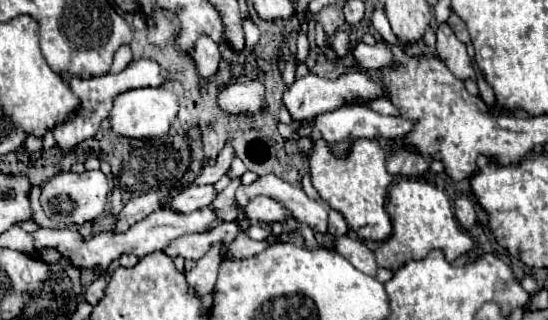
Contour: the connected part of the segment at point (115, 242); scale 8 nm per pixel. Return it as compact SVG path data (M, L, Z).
M161 208L161 210L149 214L147 218L139 220L137 224L133 224L123 234L111 230L111 232L99 232L99 234L91 236L89 240L85 240L77 230L69 230L69 228L39 228L31 236L33 236L33 242L35 242L35 250L45 250L45 248L57 250L65 260L69 260L79 270L91 270L95 266L107 268L121 254L135 254L135 256L143 258L147 254L163 250L163 246L167 246L167 242L171 242L171 240L175 240L175 238L179 238L183 234L203 232L215 218L217 218L217 214L211 208L201 208L201 210L193 212L193 214L177 214L173 210Z

